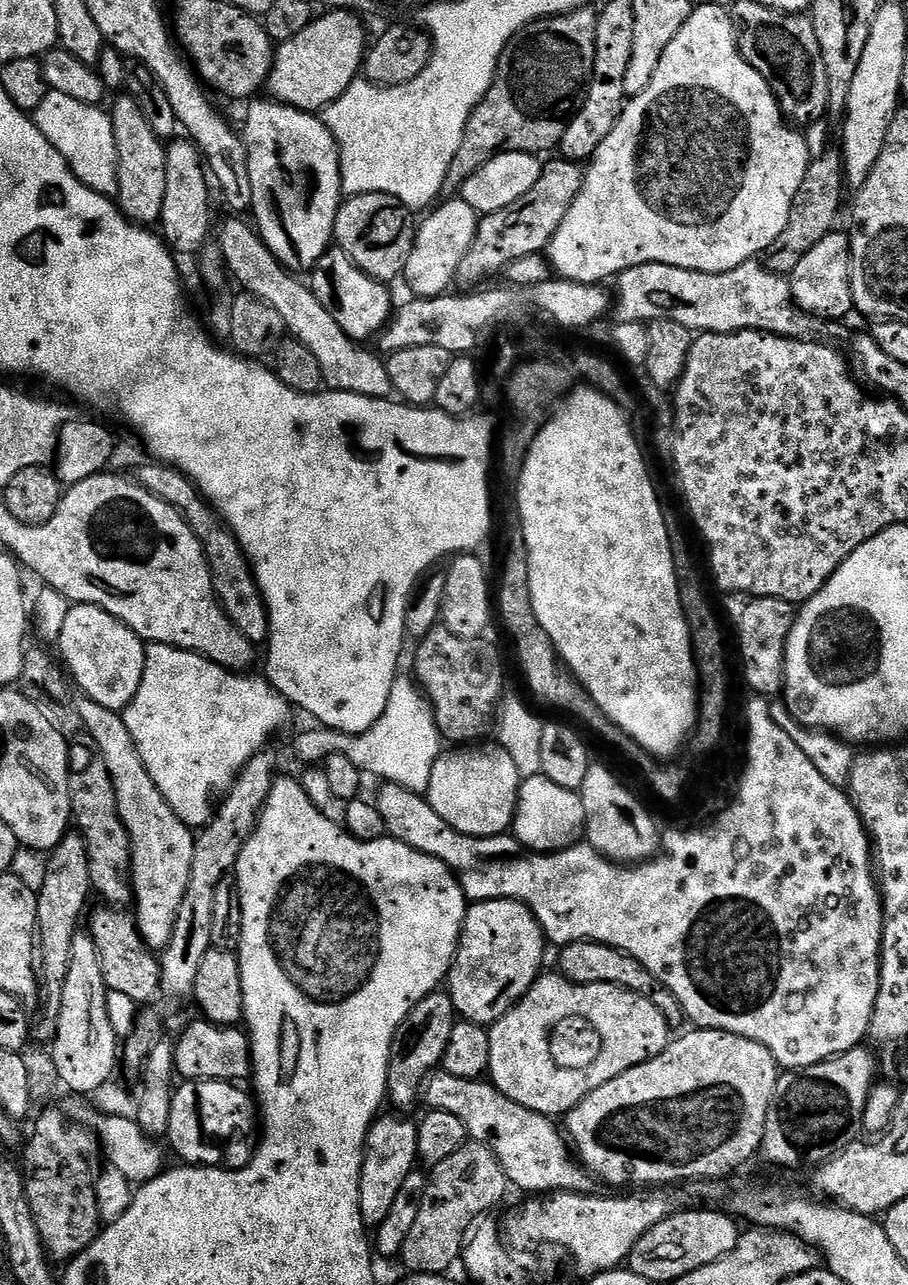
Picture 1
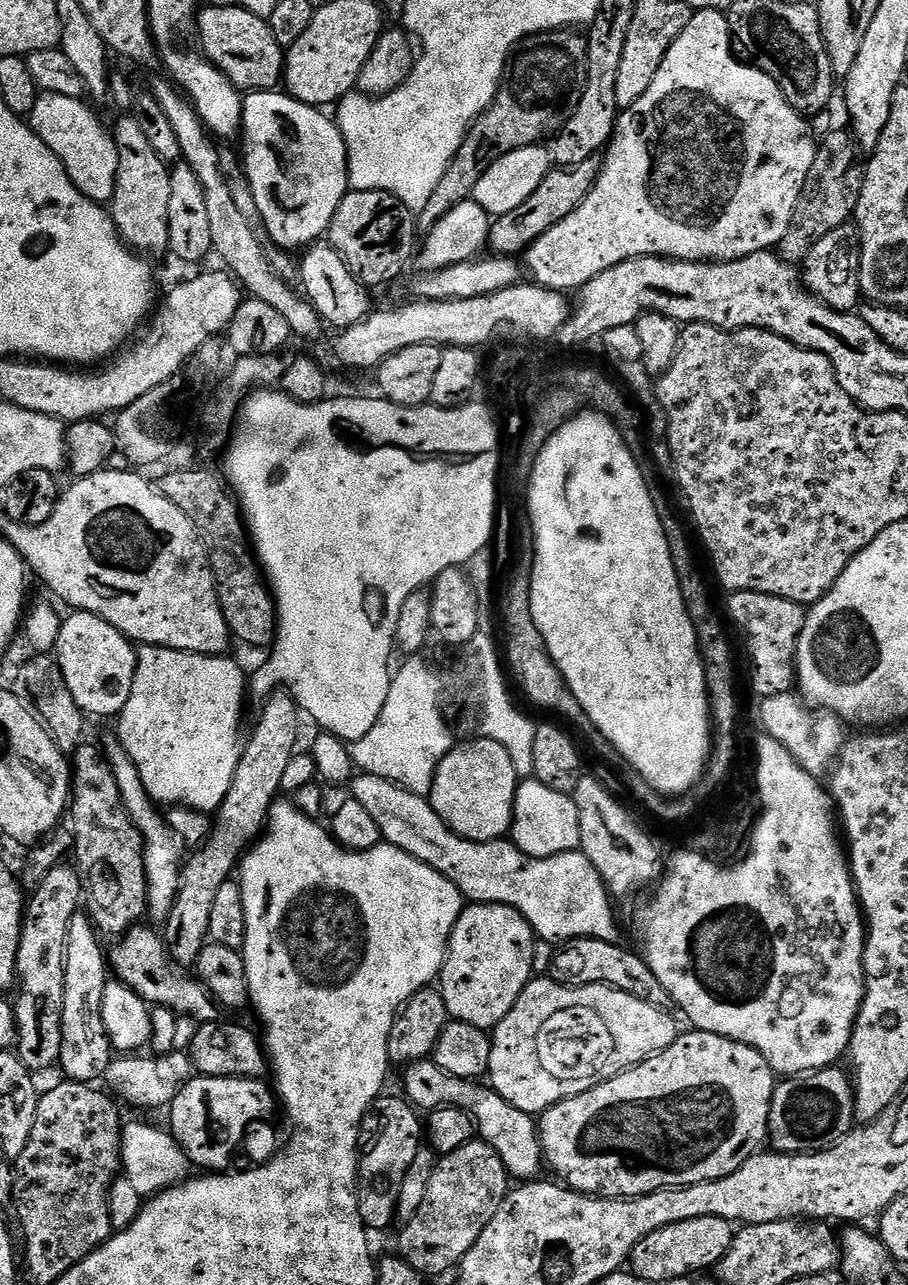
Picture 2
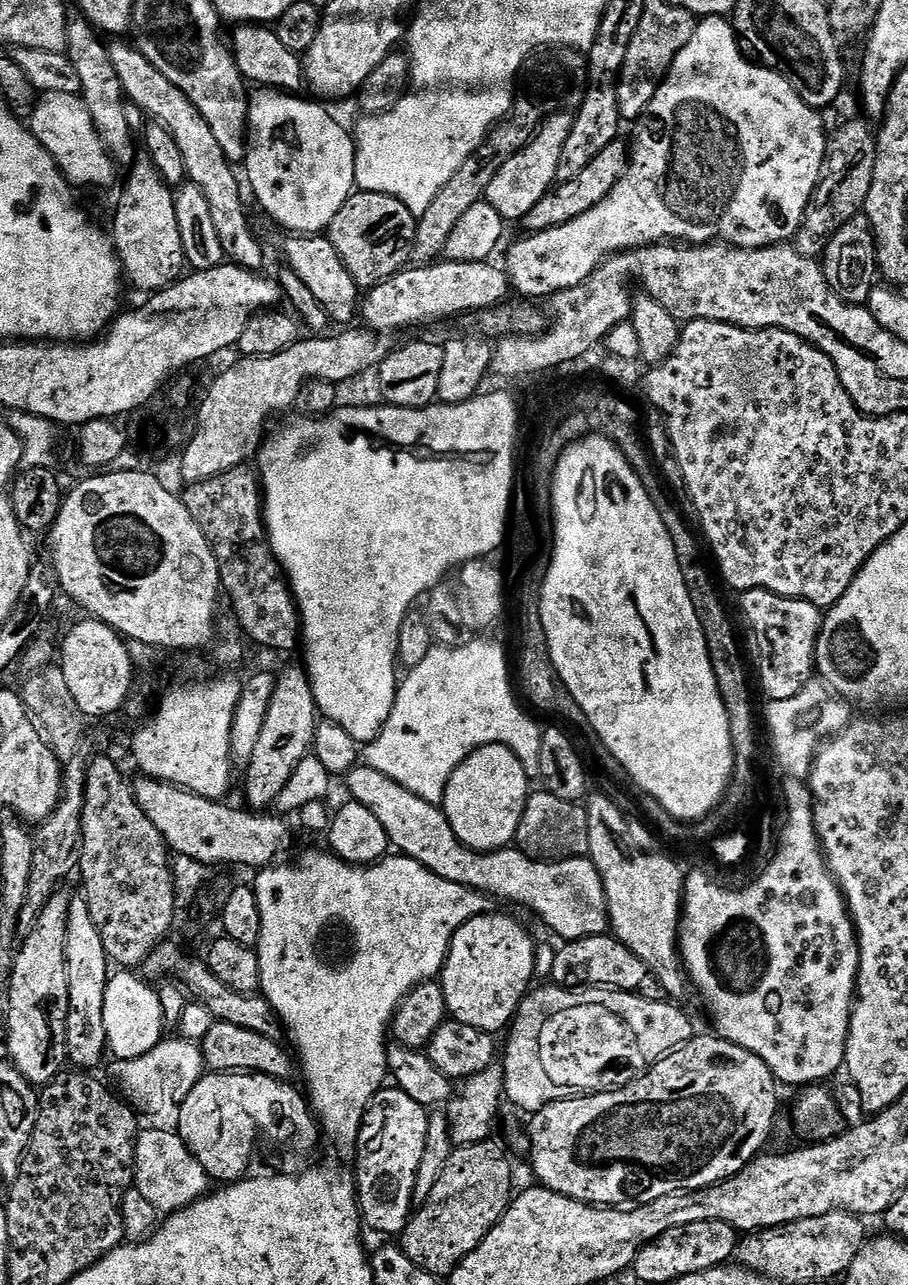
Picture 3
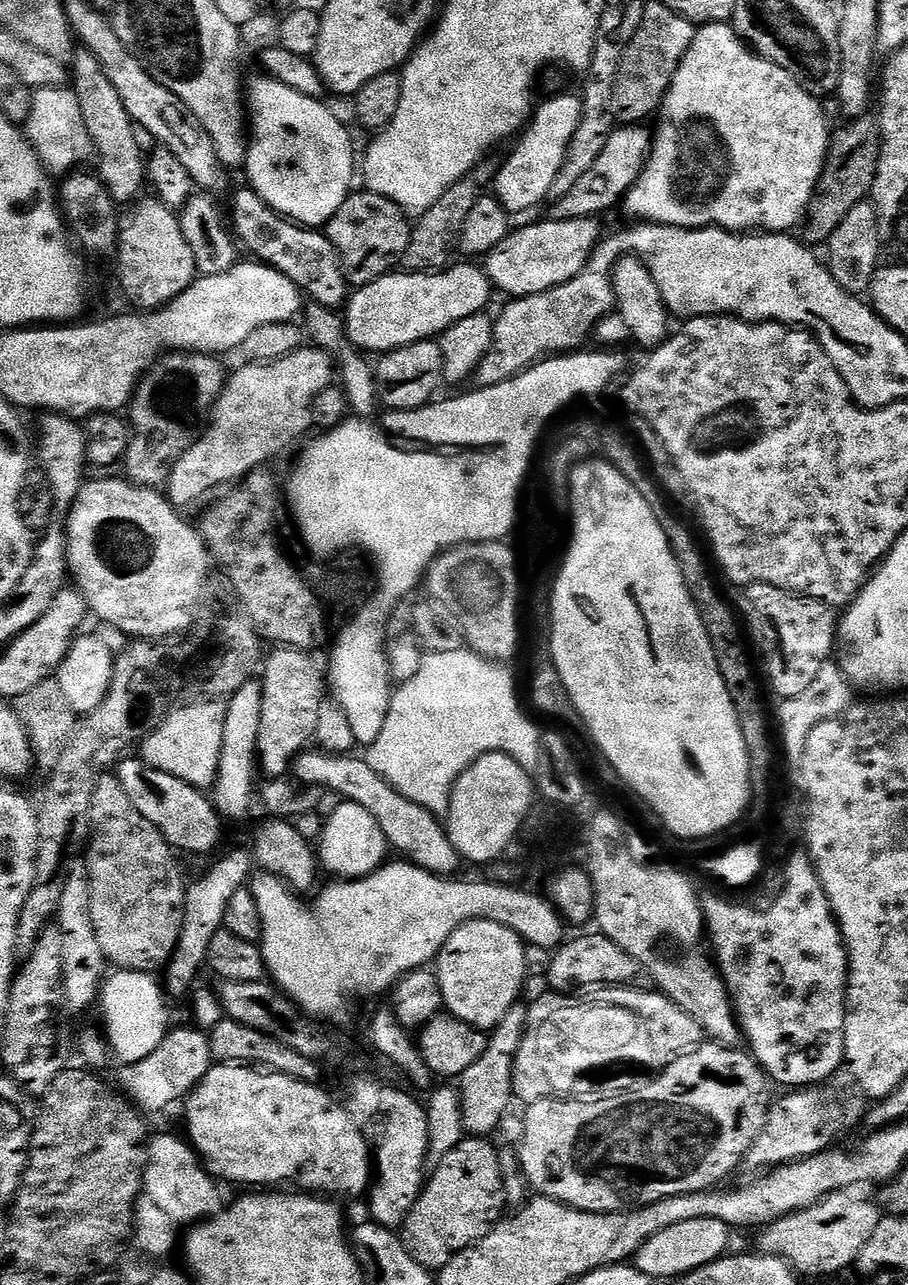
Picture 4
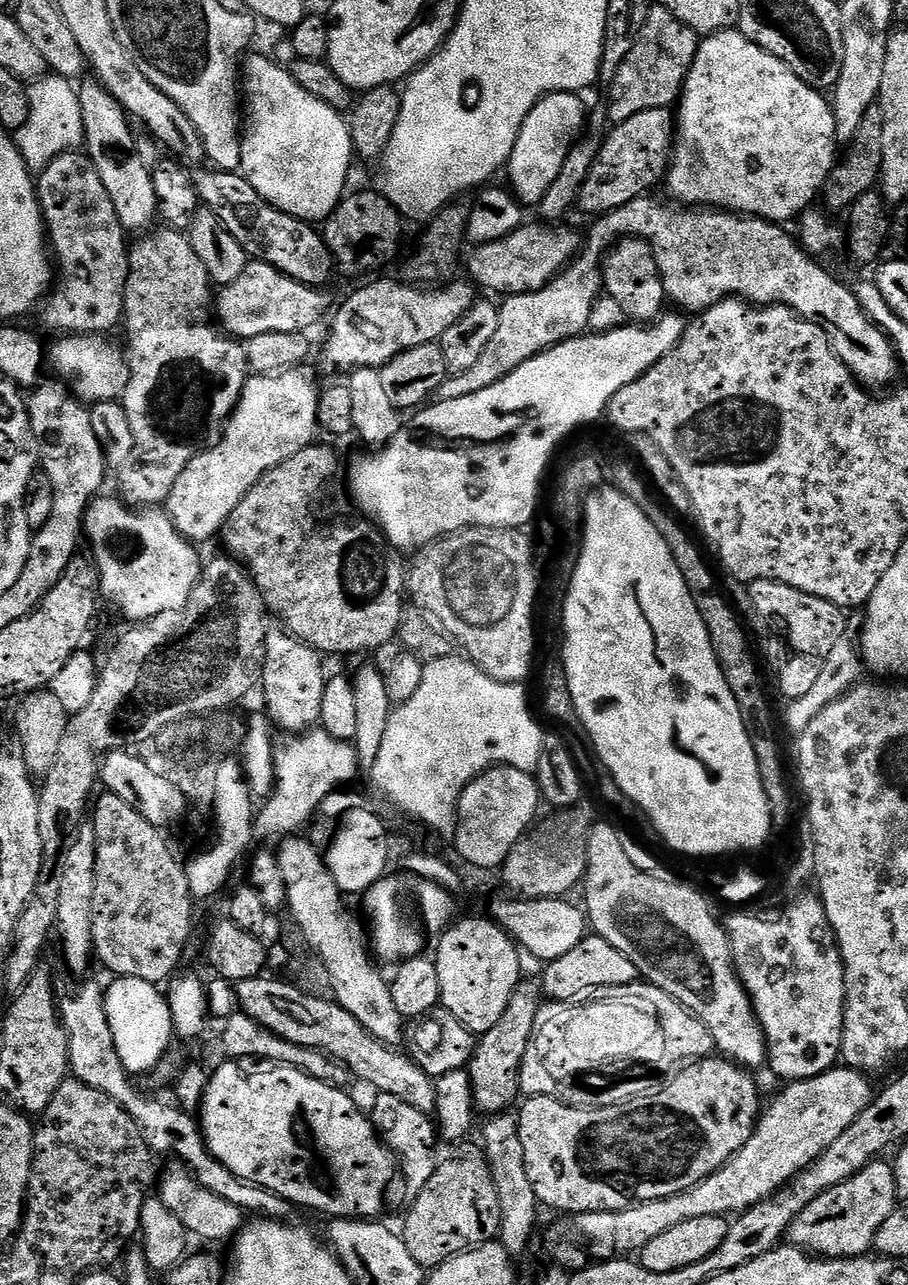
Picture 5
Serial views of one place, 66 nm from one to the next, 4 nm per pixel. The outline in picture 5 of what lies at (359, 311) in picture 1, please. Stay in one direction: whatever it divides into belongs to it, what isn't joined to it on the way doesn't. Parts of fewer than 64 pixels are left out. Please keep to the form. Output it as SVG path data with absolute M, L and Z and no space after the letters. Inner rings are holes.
M204 166L192 172L192 181L203 207L210 209L218 222L234 234L238 246L242 246L249 258L274 266L282 274L311 288L325 287L324 283L334 273L334 261L323 235L317 229L315 232L309 221L286 214L266 202L266 198L262 198L262 194L258 194L240 172L222 172Z

